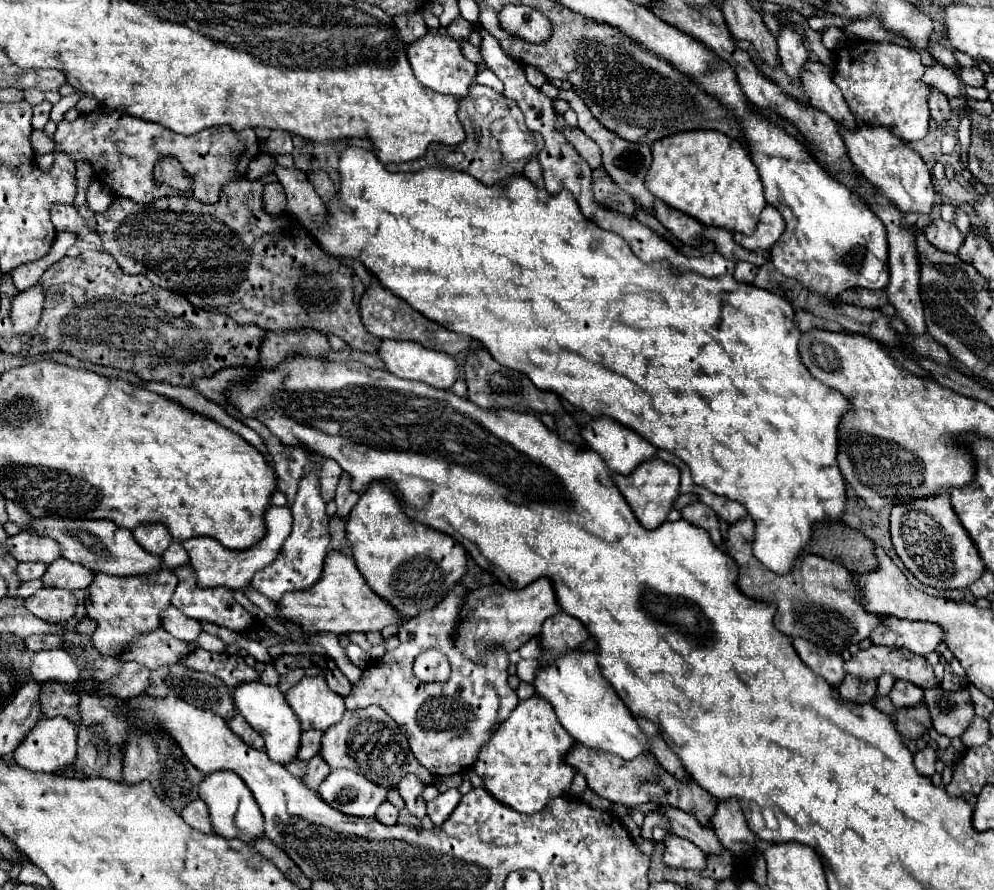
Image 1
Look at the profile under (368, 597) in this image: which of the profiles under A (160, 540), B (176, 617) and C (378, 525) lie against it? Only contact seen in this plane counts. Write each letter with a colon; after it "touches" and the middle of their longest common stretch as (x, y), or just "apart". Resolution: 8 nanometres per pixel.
A: apart
B: apart
C: touches (373, 590)

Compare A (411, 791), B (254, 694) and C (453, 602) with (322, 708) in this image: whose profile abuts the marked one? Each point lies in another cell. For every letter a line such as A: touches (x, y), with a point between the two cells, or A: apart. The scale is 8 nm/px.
A: apart
B: touches (292, 710)
C: touches (344, 704)

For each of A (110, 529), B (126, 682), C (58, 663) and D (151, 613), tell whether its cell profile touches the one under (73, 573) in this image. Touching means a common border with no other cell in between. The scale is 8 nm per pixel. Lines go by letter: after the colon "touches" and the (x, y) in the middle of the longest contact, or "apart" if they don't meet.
A: touches (78, 563)
B: apart
C: apart
D: touches (91, 581)

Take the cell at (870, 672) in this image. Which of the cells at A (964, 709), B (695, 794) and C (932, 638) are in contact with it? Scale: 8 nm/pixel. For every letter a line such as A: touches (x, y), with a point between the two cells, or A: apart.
A: touches (931, 688)
B: apart
C: touches (899, 647)

